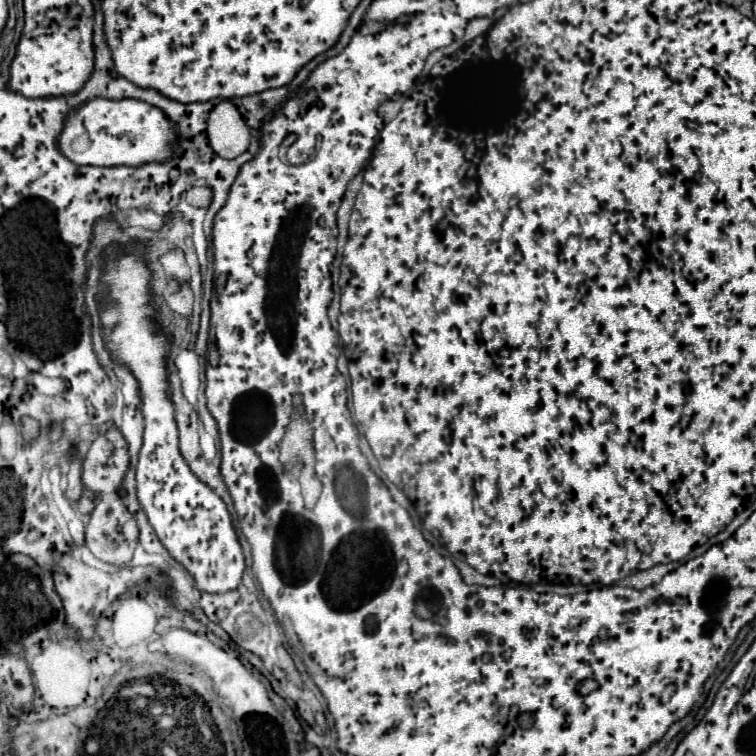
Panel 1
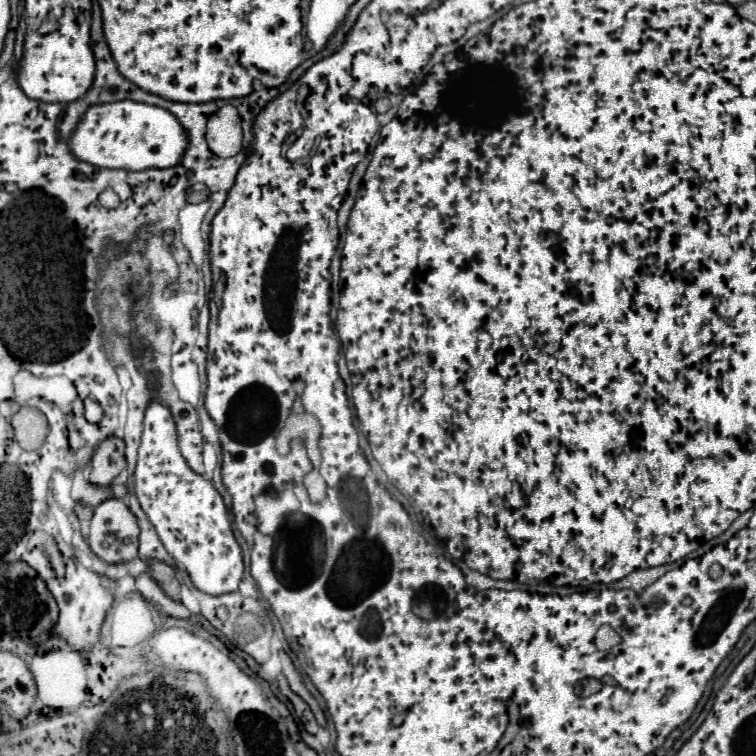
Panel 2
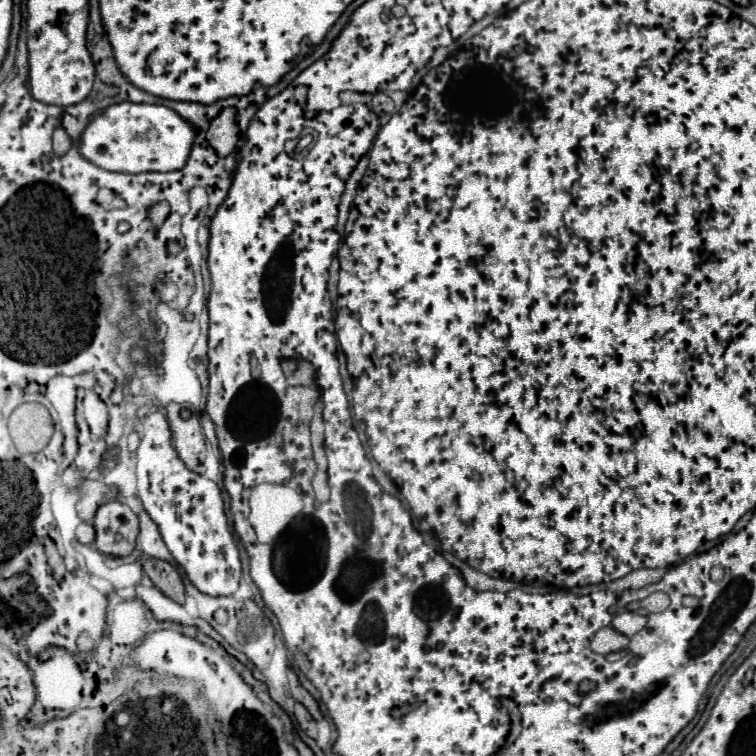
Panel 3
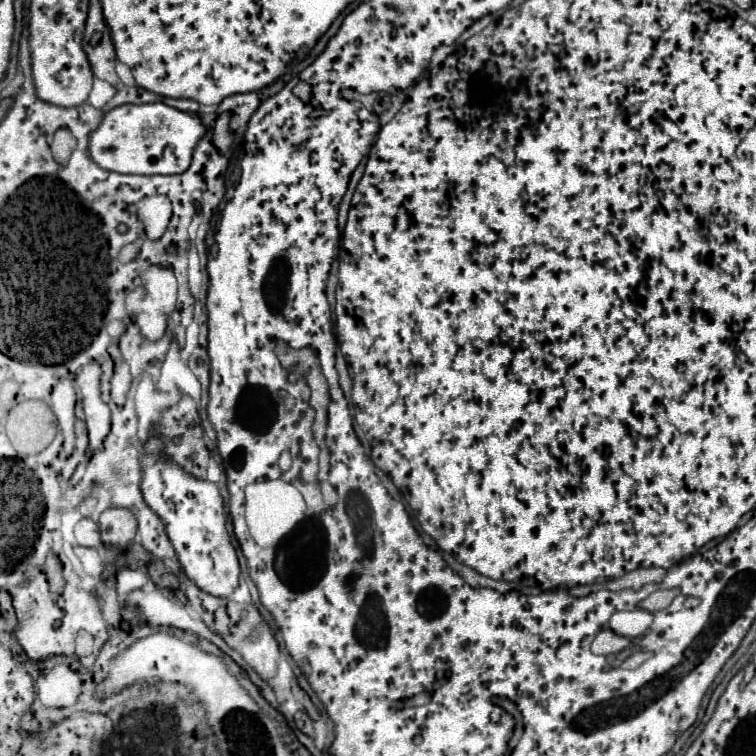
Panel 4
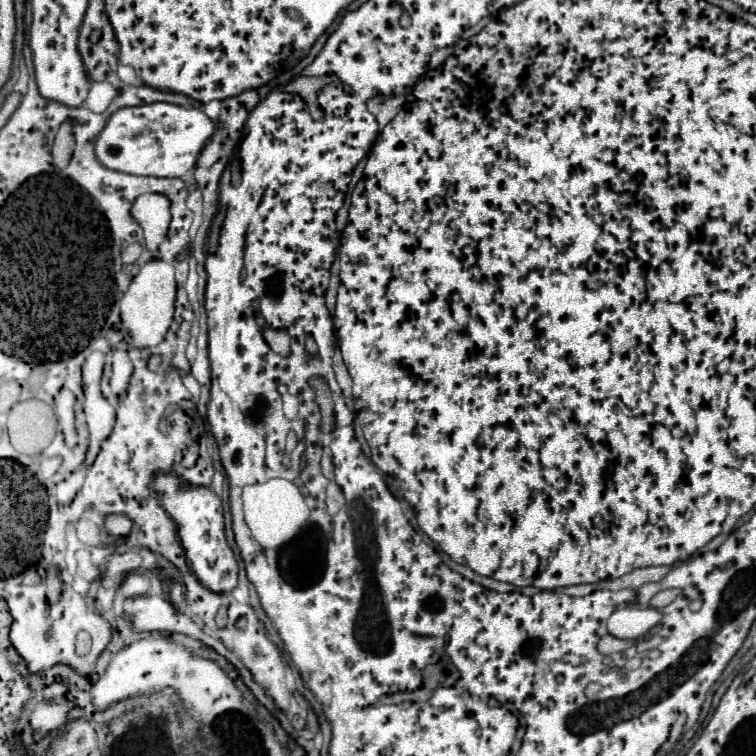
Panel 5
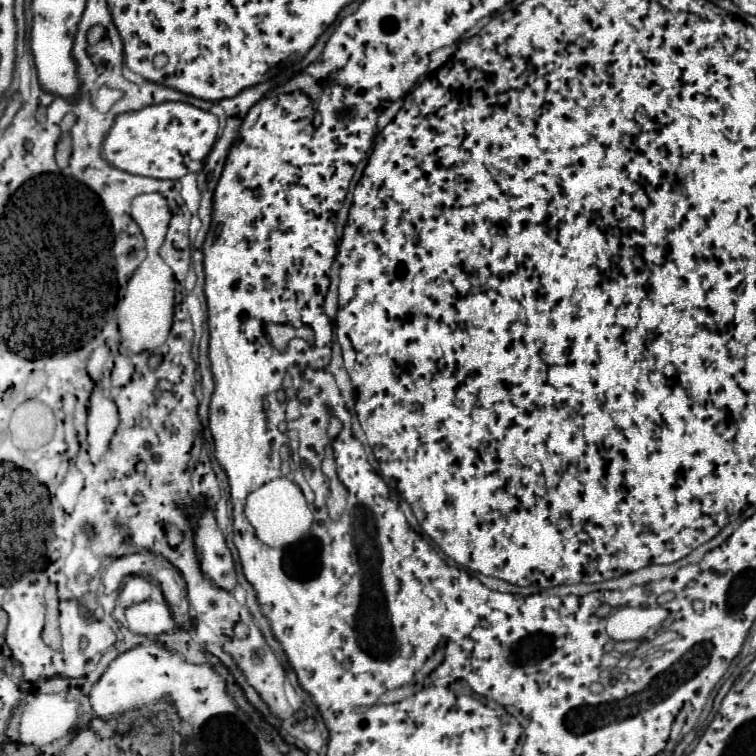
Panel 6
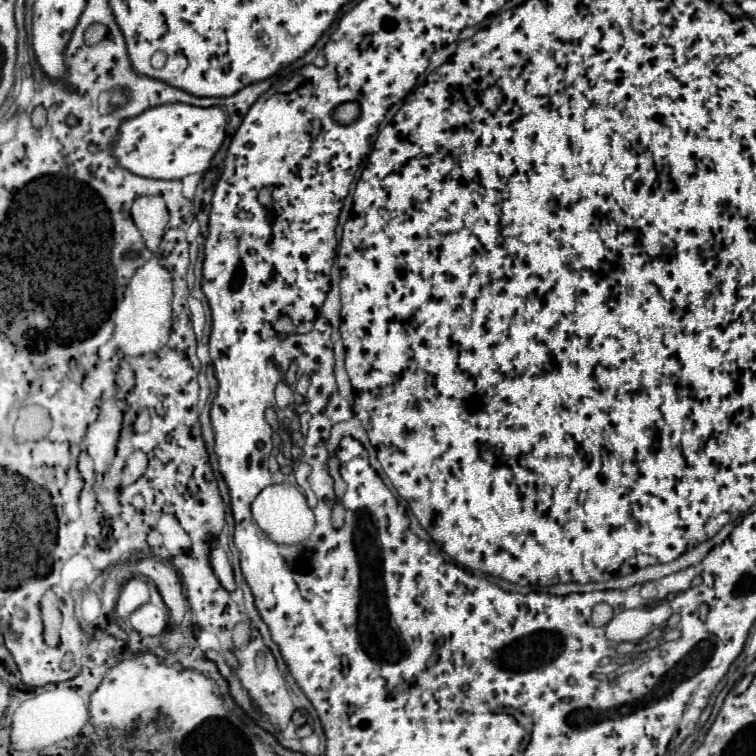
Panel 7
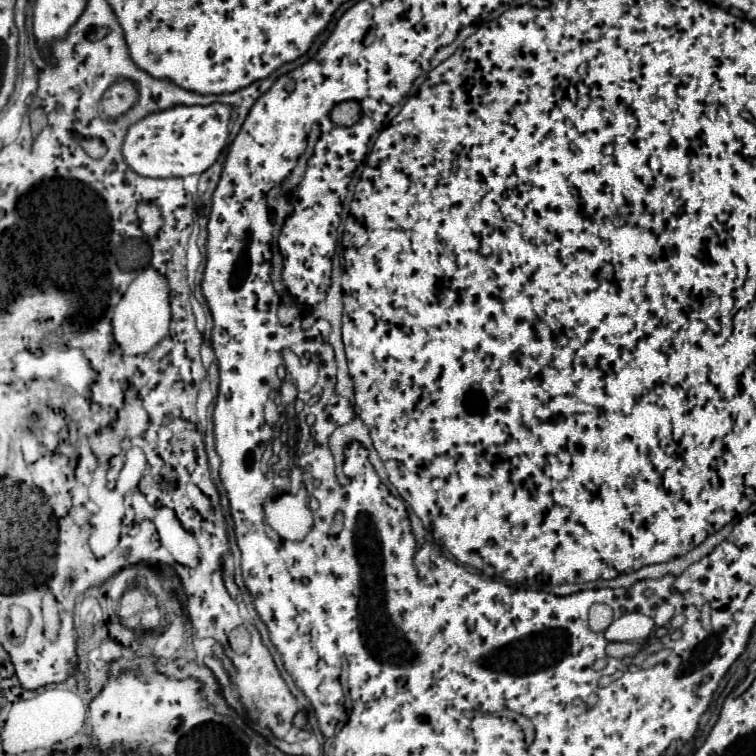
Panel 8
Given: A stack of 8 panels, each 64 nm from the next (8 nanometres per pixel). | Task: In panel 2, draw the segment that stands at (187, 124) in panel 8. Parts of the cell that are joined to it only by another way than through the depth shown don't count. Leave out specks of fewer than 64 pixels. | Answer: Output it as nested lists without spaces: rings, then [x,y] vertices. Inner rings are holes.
[[[134,100],[90,106],[70,136],[70,150],[78,160],[90,162],[98,168],[132,172],[172,168],[180,164],[186,146],[188,134],[172,112]]]

